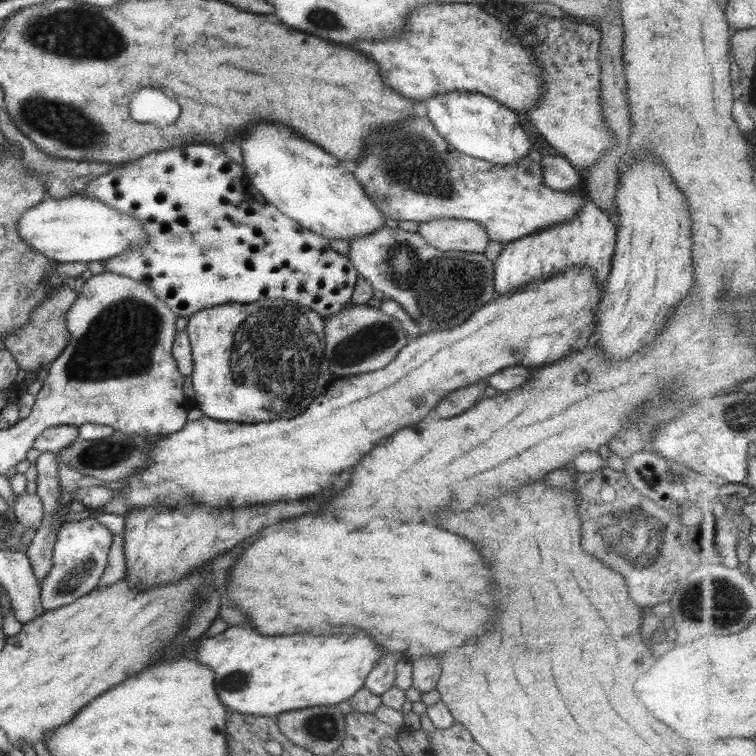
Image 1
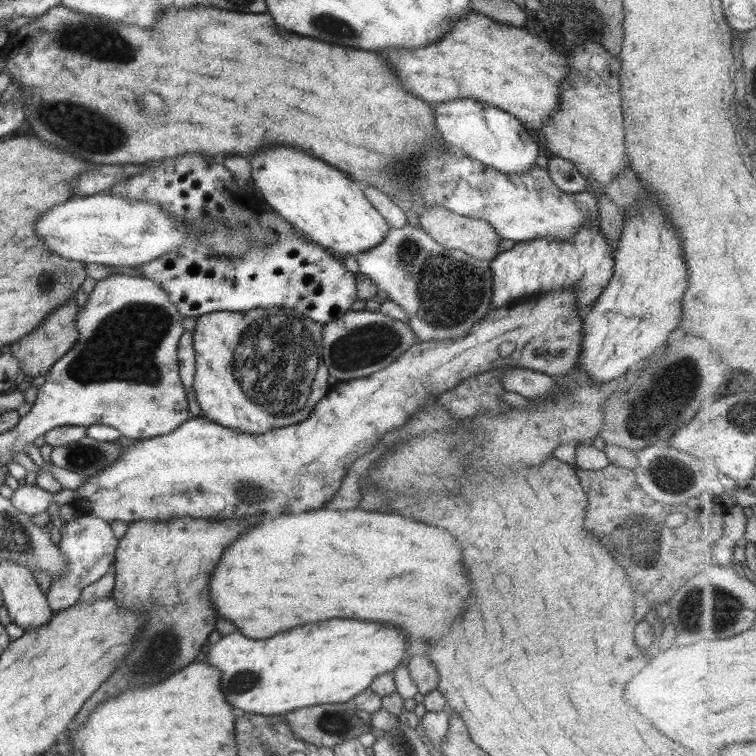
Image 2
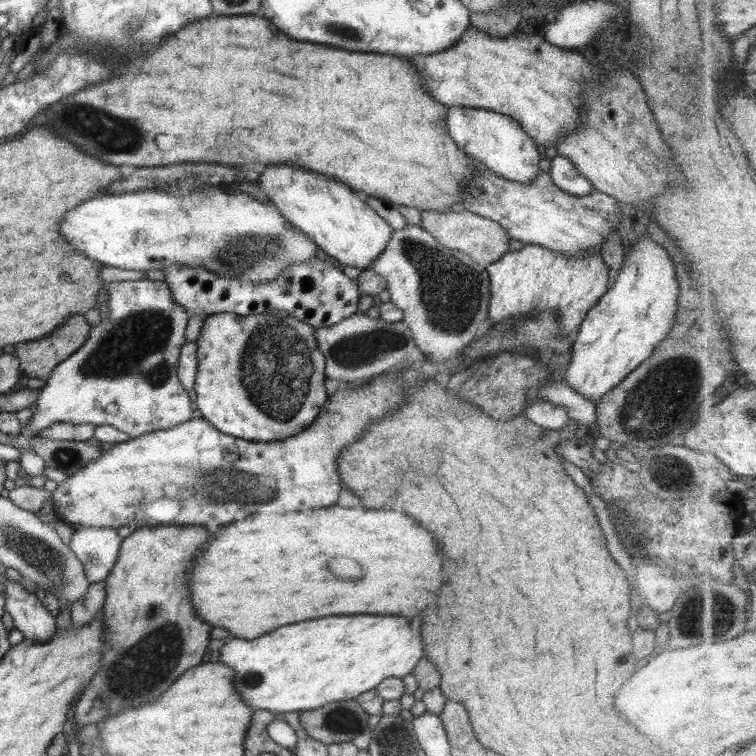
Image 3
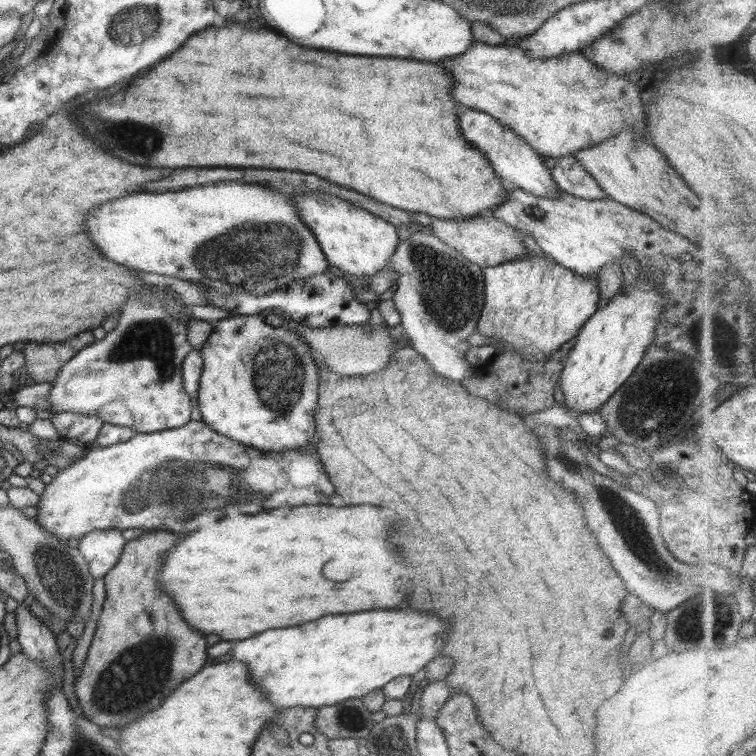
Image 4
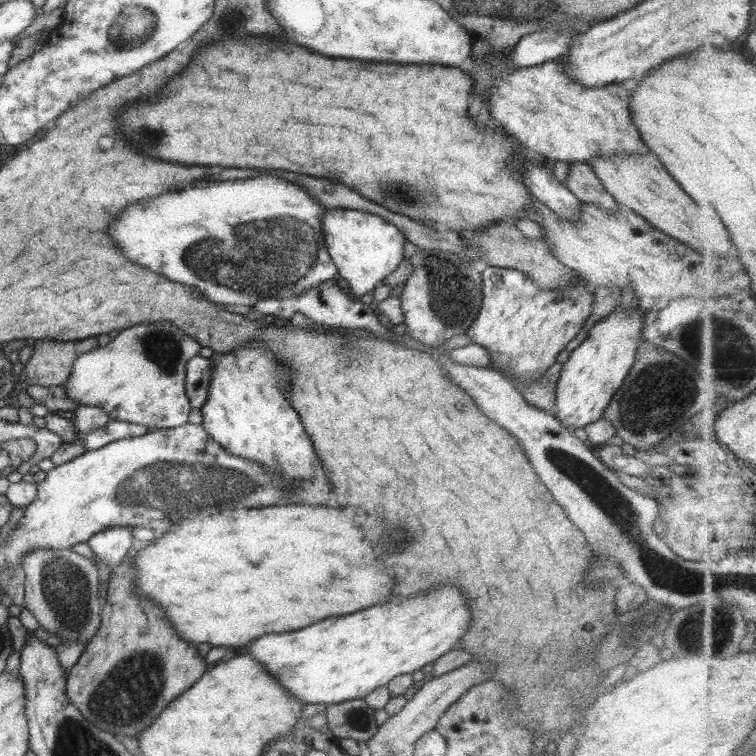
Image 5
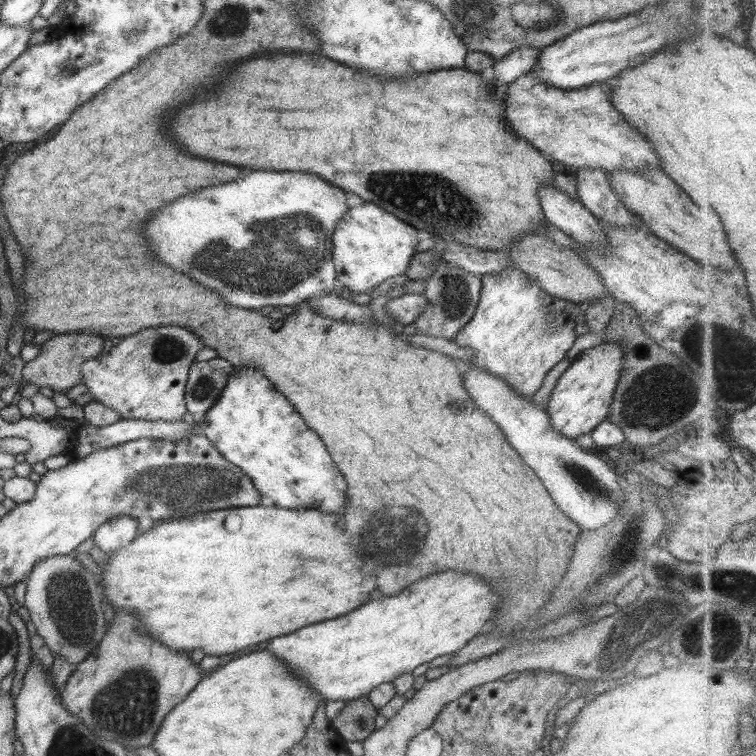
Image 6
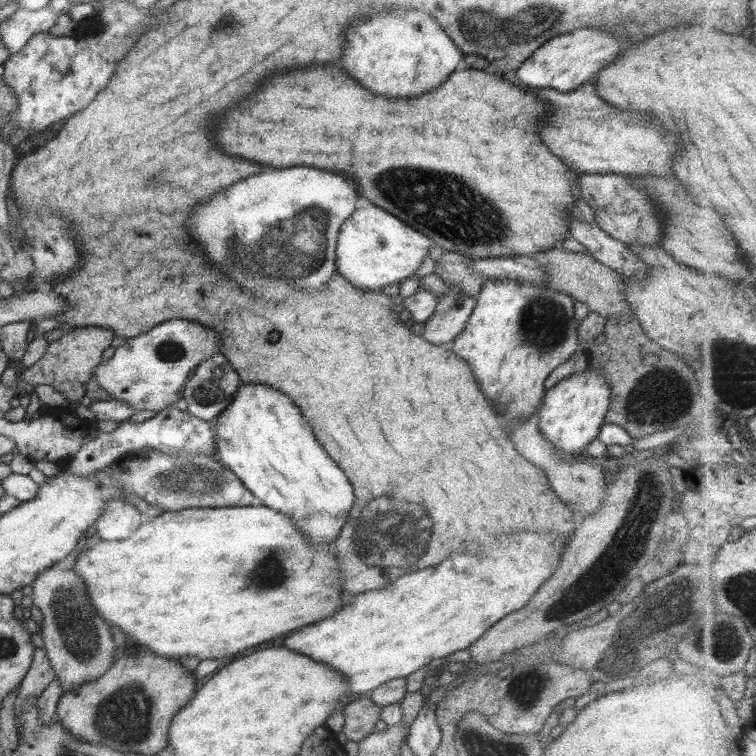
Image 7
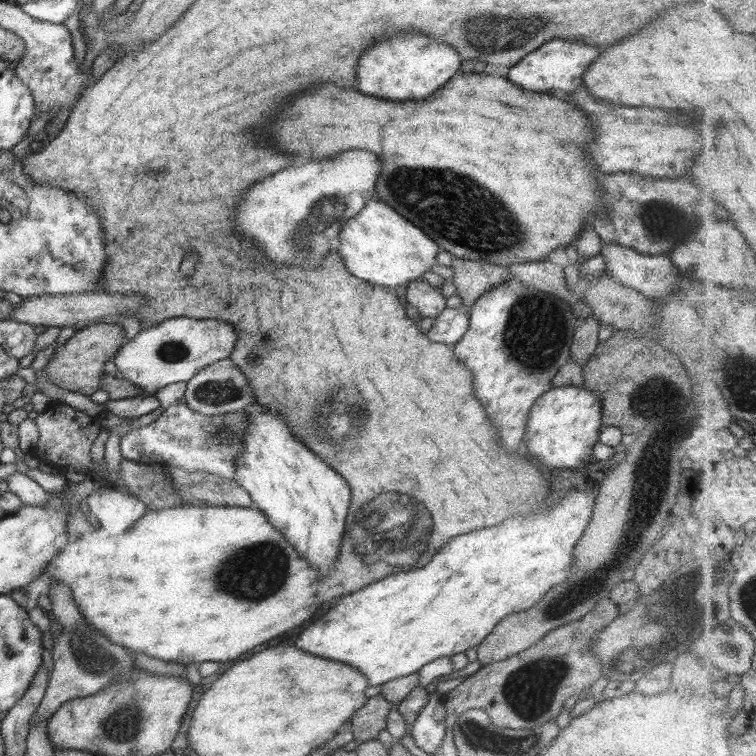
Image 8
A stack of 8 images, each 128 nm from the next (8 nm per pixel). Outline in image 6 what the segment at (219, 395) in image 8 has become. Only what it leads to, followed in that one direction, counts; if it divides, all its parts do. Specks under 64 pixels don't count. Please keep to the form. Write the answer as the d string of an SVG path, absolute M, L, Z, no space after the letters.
M216 357L206 361L195 361L190 366L184 400L186 409L196 424L218 401L226 378L230 378L234 367L223 358Z

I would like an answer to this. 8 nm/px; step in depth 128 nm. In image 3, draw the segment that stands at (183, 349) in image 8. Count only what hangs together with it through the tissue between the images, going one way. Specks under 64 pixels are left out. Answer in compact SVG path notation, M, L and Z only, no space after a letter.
M156 280L114 283L108 291L110 318L102 318L99 326L91 328L89 338L82 347L54 367L38 394L36 414L22 428L28 435L36 435L54 423L68 421L74 424L88 423L95 427L110 425L130 438L138 438L193 419L195 405L177 375L180 352L187 342L185 332L189 316L186 310L175 302L169 286Z

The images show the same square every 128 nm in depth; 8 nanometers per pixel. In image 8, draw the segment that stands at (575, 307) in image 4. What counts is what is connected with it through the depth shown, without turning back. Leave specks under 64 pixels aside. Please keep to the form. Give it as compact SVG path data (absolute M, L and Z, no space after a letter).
M517 283L499 285L488 290L470 308L469 316L468 331L453 346L454 354L474 374L475 396L498 434L498 444L510 454L523 452L530 410L537 398L553 387L550 382L558 370L571 360L570 349L581 319L565 301Z

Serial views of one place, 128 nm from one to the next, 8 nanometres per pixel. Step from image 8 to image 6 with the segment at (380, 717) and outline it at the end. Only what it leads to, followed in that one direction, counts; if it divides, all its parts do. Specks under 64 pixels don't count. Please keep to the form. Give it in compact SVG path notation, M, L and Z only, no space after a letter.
M367 695L346 701L345 707L331 720L333 728L345 740L366 740L375 730L374 719L379 711Z

